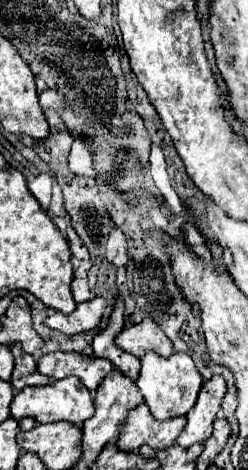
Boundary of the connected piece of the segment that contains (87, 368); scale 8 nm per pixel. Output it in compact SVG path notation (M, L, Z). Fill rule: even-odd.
M51 352L37 362L37 370L49 378L77 376L89 392L95 392L99 382L113 370L113 364L97 356L81 356L77 352Z

